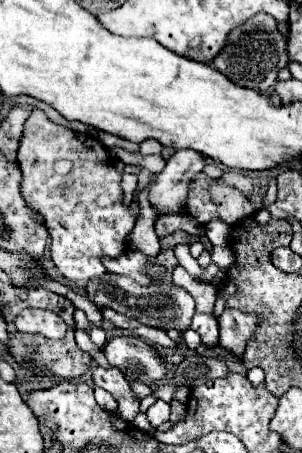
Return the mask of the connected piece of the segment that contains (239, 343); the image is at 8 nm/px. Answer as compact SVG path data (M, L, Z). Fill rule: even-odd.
M224 310L220 318L220 346L242 362L246 344L258 328L258 316L240 310Z

